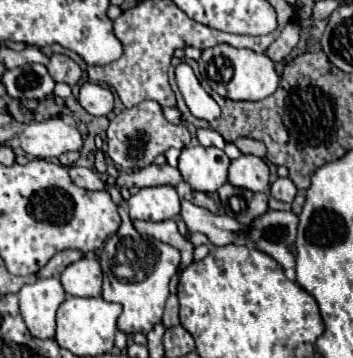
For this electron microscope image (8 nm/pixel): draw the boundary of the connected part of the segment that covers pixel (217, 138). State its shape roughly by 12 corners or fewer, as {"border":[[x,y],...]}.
{"border":[[198,129],[196,137],[204,147],[224,149],[224,139],[212,129]]}

